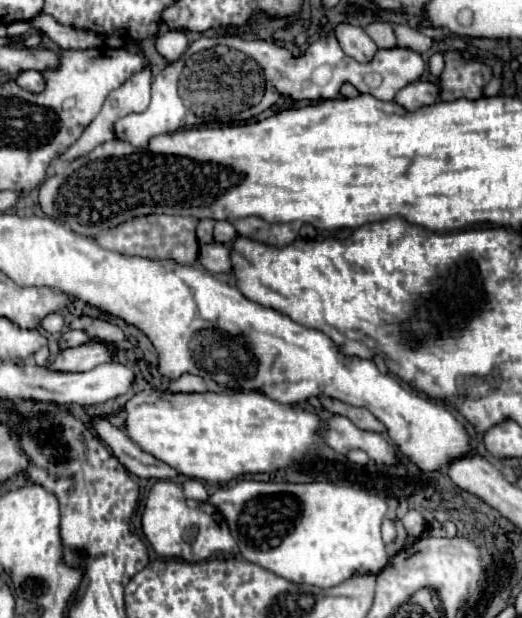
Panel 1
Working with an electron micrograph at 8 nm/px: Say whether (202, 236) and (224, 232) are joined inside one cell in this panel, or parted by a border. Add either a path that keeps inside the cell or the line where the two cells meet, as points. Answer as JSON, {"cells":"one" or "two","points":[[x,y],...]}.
{"cells":"two","points":[[213,241],[213,230],[216,221]]}

